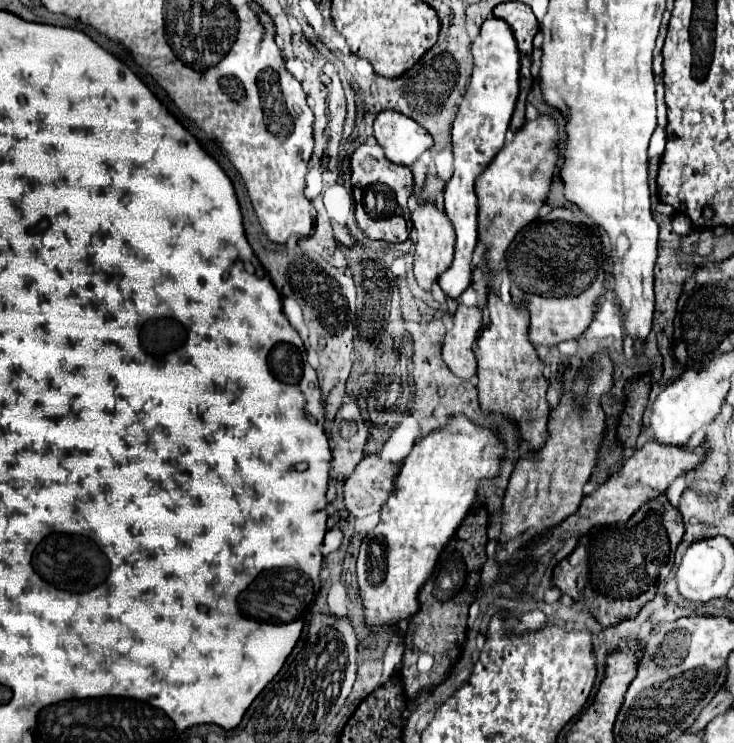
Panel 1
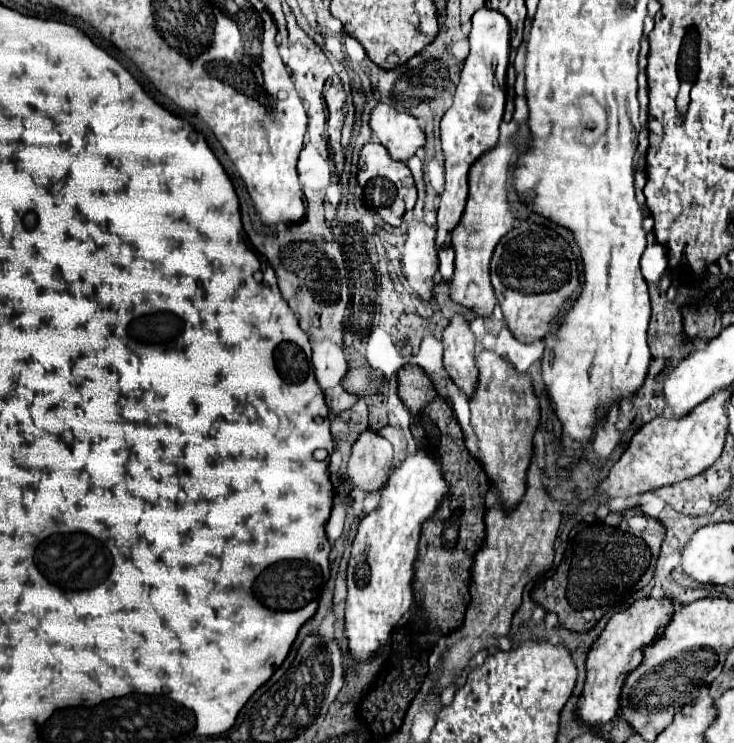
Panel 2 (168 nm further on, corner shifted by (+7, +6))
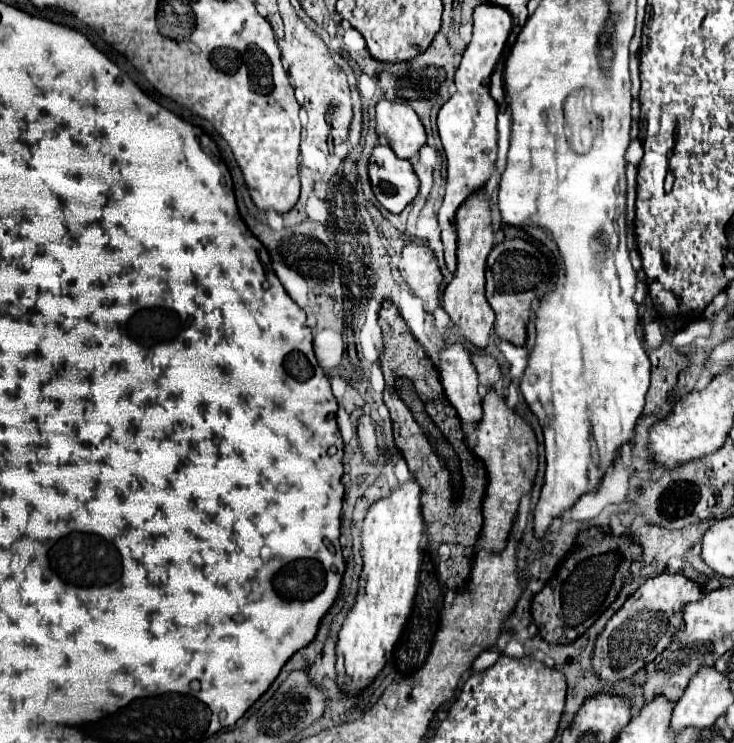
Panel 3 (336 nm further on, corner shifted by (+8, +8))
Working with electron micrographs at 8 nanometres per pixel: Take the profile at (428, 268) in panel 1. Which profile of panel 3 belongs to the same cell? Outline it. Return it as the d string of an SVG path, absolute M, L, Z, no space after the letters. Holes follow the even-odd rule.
M408 242L402 250L402 260L398 268L414 296L424 302L426 312L434 312L440 306L438 286L442 282L434 250L430 246L422 246L422 242Z

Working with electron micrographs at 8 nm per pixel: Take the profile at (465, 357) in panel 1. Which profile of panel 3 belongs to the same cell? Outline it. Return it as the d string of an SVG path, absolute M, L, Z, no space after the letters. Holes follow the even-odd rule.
M446 344L436 364L446 398L456 408L462 422L476 424L482 418L482 398L478 392L478 374L470 362L470 352L460 344Z

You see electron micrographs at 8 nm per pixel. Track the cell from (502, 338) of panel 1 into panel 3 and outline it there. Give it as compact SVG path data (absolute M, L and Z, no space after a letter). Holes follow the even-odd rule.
M488 390L484 396L484 414L476 428L466 438L468 448L484 462L488 470L488 488L482 504L484 512L484 546L492 552L498 552L506 546L510 536L510 528L514 516L518 514L520 498L532 488L536 470L538 470L538 452L536 452L536 436L530 424L506 404L506 398L494 390Z

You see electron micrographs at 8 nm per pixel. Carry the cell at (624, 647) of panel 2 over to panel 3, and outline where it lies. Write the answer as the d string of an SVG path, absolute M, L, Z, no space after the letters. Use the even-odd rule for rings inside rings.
M660 574L642 584L598 634L592 660L598 678L606 684L616 684L618 680L636 674L640 668L644 668L644 664L652 662L670 644L670 638L680 628L682 608L688 602L700 598L702 588L696 582L684 578L682 574Z

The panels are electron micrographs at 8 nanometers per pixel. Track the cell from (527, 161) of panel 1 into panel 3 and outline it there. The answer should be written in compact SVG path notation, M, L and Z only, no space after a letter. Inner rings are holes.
M486 188L476 190L456 212L456 232L458 232L458 268L454 272L452 282L446 286L442 296L442 308L460 328L460 334L476 344L478 348L486 348L490 330L494 326L494 310L490 308L484 294L484 266L488 252L494 246L494 226L490 216L490 198Z

